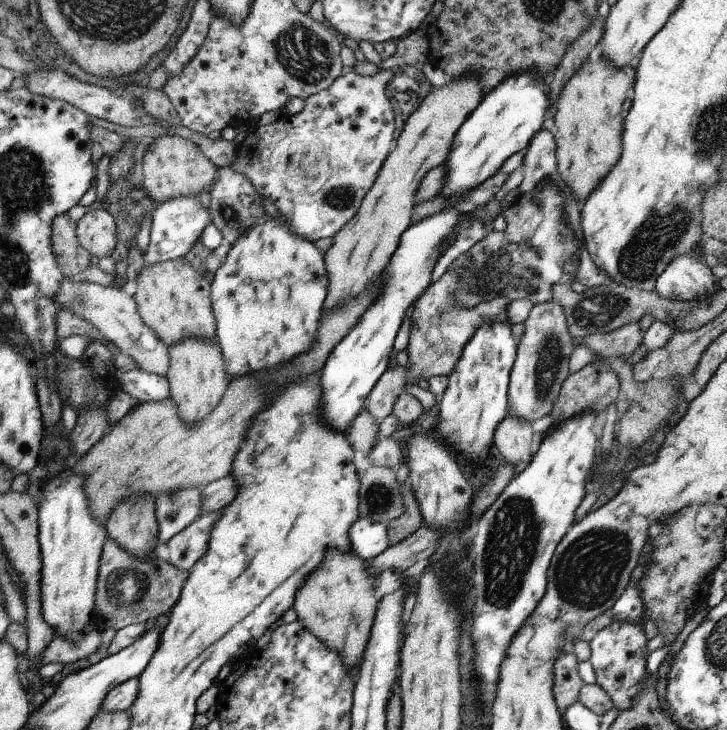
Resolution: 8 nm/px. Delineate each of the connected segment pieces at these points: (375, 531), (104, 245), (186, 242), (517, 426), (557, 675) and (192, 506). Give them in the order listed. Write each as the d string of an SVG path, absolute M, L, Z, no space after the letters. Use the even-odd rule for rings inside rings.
M359 518L350 528L351 550L358 558L368 561L382 554L388 547L387 525Z
M96 209L85 212L77 222L77 239L82 248L99 259L110 257L116 248L116 220L111 211Z
M180 196L180 198L168 200L167 203L159 204L152 212L151 219L150 242L147 250L143 252L145 267L186 256L194 246L194 242L201 238L204 228L211 223L209 209L202 208L197 196Z
M507 415L496 428L494 445L502 461L512 464L520 474L532 462L532 423Z
M572 651L556 660L552 666L554 674L553 695L560 714L579 700L581 688L585 685L578 672L579 660Z
M186 488L155 499L159 520L157 543L167 543L175 534L182 532L200 517L200 506L202 506L200 492L201 488Z

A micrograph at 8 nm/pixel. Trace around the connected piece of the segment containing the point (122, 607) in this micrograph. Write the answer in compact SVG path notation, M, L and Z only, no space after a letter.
M108 540L104 543L99 574L100 592L95 592L96 606L91 624L101 631L107 628L117 631L131 624L157 620L158 616L170 612L182 598L187 576L187 570L180 570L168 561L158 557L138 560L114 540Z

